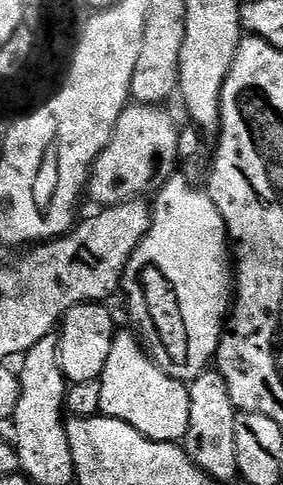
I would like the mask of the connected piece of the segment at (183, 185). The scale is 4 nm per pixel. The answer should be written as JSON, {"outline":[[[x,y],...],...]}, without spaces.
{"outline":[[[181,174],[159,185],[156,204],[151,205],[152,224],[124,268],[122,296],[128,299],[135,331],[147,355],[165,377],[191,382],[209,371],[220,338],[226,331],[230,305],[234,299],[234,264],[230,259],[230,237],[222,214],[203,187],[195,188]]]}

